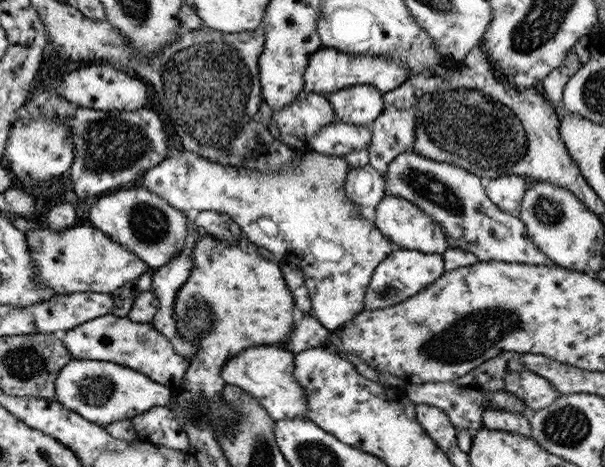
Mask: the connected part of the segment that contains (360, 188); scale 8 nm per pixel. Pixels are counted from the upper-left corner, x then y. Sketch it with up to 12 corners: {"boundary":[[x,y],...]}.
{"boundary":[[368,163],[348,169],[343,191],[371,221],[387,194]]}

